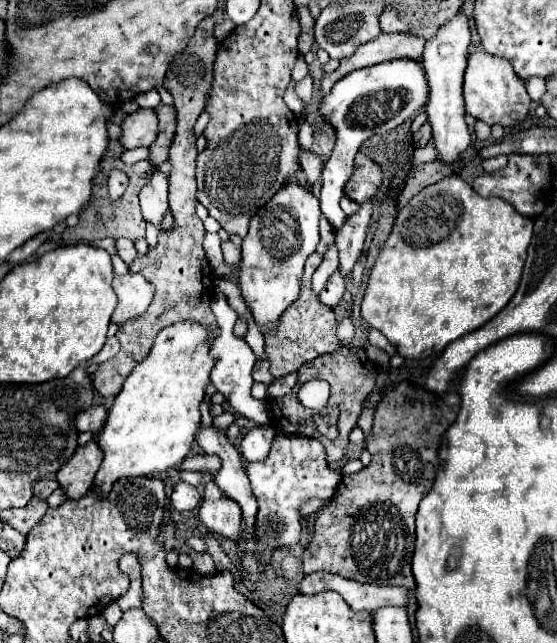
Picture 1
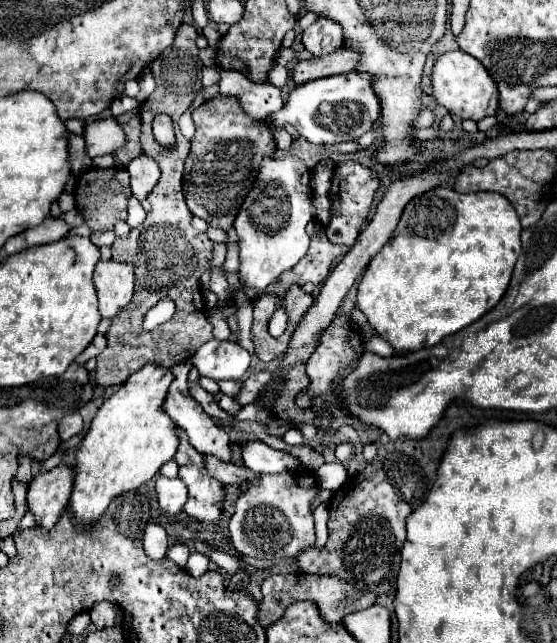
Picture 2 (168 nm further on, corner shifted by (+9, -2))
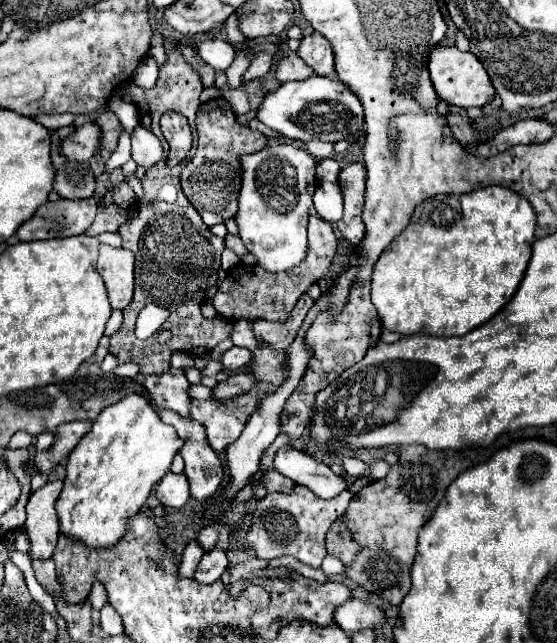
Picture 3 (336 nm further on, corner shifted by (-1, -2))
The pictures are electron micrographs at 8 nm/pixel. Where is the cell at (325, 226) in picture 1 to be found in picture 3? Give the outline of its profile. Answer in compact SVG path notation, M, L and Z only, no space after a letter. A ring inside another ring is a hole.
M318 215L310 217L308 221L308 255L300 267L294 267L292 271L282 271L280 275L272 275L270 271L264 271L258 263L254 265L236 265L228 271L226 279L220 283L218 293L212 297L212 303L220 317L228 321L284 321L288 317L288 311L296 305L296 299L308 291L312 283L322 279L326 271L332 265L332 259L336 255L336 235L328 221L320 219Z

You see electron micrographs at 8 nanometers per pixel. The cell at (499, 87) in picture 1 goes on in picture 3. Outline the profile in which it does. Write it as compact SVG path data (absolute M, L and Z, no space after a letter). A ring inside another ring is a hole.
M436 45L436 47L432 47L432 51L428 51L428 71L430 71L430 79L432 79L436 93L448 105L456 105L462 109L468 109L474 105L484 107L488 101L492 101L492 97L496 93L486 69L476 59L476 55L464 53L450 45Z

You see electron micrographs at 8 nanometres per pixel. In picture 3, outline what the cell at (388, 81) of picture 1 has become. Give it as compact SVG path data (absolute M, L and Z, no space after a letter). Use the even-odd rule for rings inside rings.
M308 77L304 81L282 83L276 91L266 93L256 111L256 119L280 135L296 141L330 141L336 143L364 129L364 111L358 97L342 83L330 77Z

